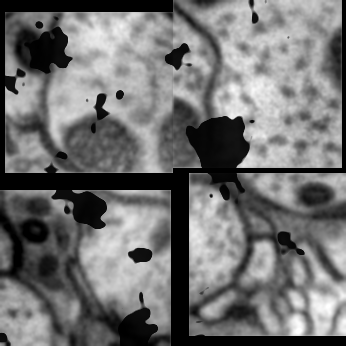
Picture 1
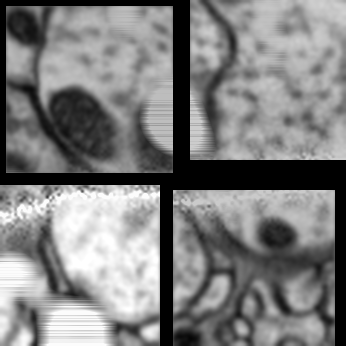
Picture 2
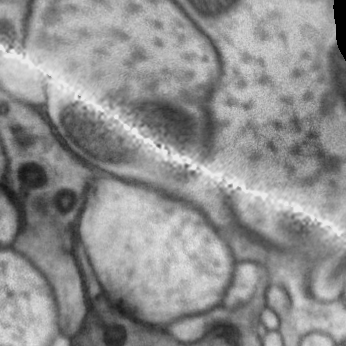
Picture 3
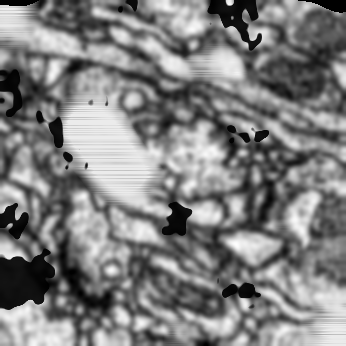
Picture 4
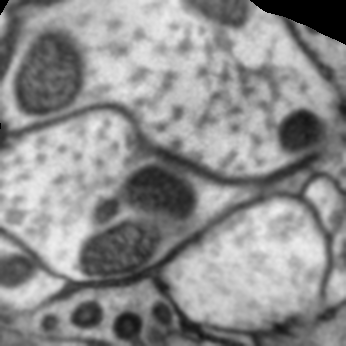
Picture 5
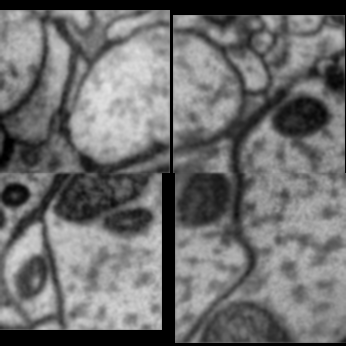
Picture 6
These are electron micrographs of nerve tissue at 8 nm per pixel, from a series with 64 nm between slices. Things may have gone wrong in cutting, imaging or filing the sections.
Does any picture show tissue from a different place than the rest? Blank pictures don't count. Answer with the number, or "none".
4

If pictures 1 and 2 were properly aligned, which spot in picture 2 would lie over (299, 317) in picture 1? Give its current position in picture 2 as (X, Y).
(241, 343)

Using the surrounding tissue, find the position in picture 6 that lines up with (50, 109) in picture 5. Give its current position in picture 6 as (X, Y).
(214, 320)

